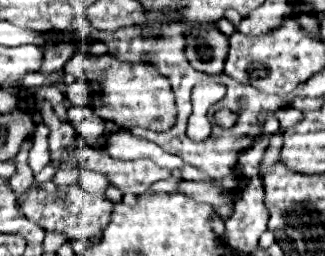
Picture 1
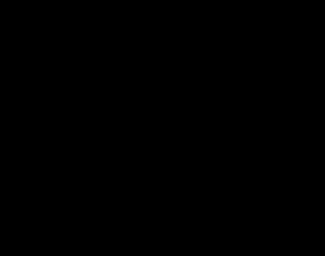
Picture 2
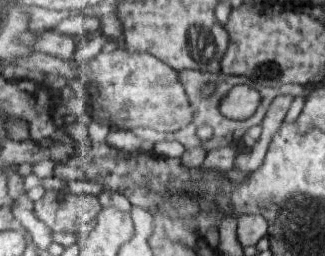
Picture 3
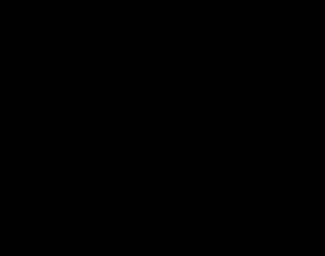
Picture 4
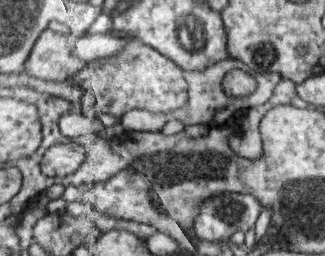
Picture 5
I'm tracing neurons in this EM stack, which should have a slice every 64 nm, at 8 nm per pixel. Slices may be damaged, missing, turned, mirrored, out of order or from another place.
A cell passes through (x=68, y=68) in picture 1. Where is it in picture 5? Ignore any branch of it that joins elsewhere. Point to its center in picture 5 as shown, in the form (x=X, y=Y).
(x=141, y=79)

